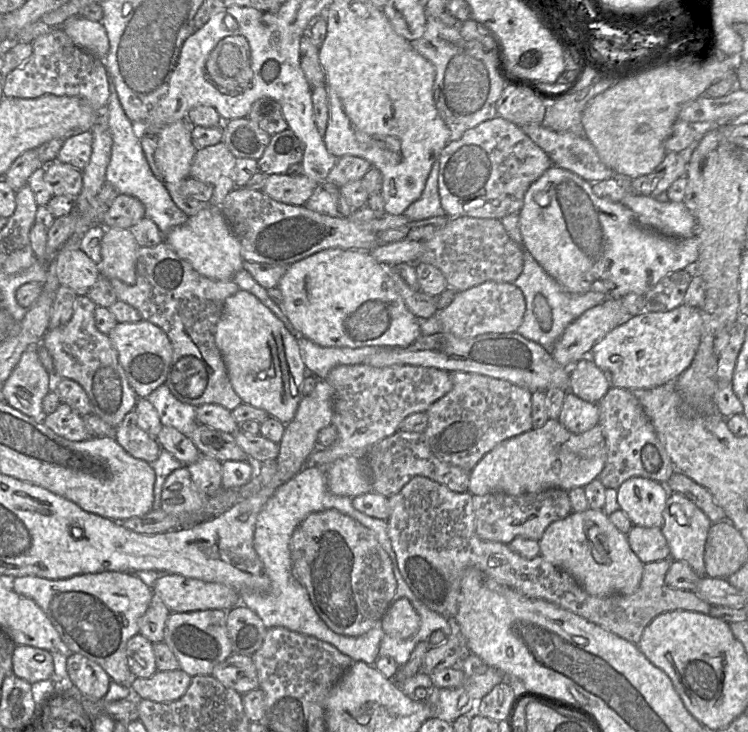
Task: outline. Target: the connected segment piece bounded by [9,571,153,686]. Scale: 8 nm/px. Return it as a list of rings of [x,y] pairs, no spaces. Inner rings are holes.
[[[106,571],[80,574],[66,579],[50,580],[25,576],[9,581],[11,588],[20,595],[32,599],[43,610],[71,653],[79,653],[99,664],[110,679],[123,686],[131,686],[136,678],[127,662],[128,640],[139,633],[139,619],[146,613],[153,590],[135,573]]]

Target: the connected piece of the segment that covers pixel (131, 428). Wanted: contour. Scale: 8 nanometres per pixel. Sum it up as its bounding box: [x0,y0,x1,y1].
[114,409,162,464]

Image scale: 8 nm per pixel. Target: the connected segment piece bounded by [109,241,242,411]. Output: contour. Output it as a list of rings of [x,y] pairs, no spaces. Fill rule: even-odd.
[[[163,241],[154,247],[138,248],[134,285],[116,278],[109,281],[118,300],[137,309],[144,320],[159,326],[170,339],[173,357],[164,384],[178,400],[195,407],[218,404],[229,411],[242,403],[233,390],[215,343],[216,325],[222,315],[224,302],[240,289],[233,280],[214,280],[199,274]]]

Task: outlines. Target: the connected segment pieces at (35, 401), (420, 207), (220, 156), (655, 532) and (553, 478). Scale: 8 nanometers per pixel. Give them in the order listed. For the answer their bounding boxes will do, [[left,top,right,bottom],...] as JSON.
[[3,346,54,421],[404,159,446,221],[190,142,236,207],[627,526,670,564],[468,418,606,496]]

